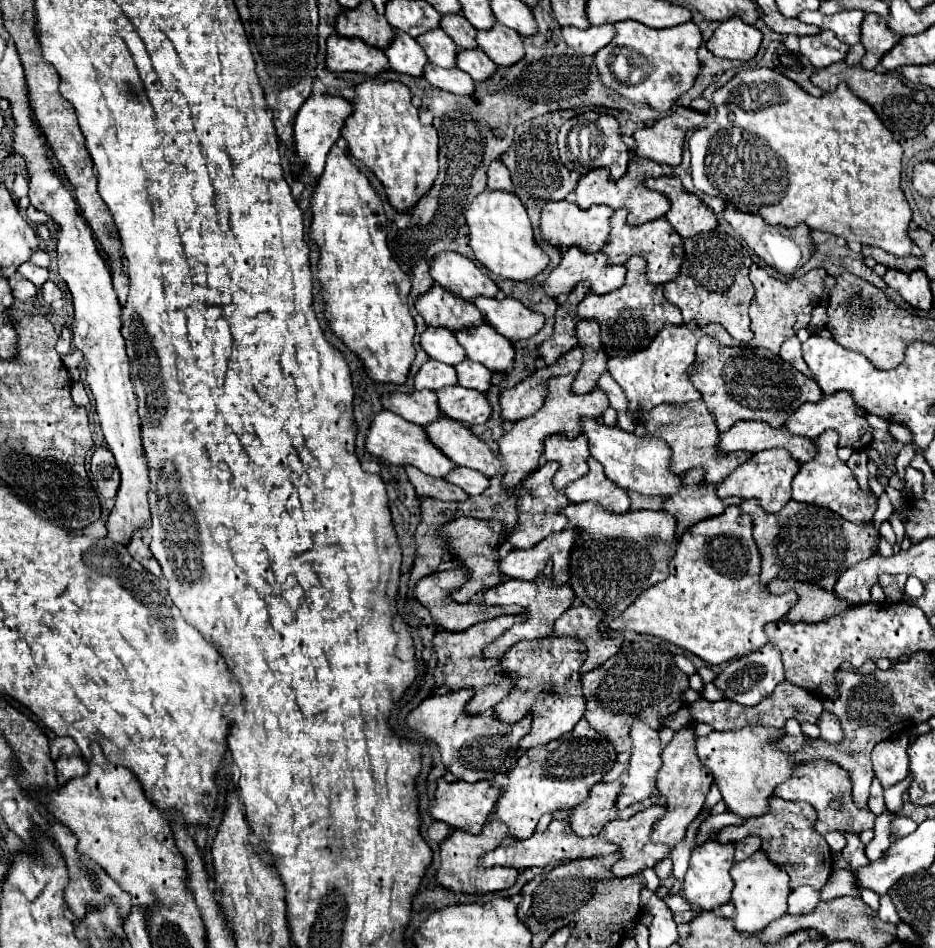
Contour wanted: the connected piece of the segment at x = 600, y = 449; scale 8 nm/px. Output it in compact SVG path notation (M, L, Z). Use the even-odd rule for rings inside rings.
M595 419L583 421L583 433L589 439L591 457L595 457L603 465L605 475L619 487L659 497L675 495L683 487L683 477L671 471L671 449L667 447L667 443L663 443L663 439L637 437L635 433L627 433L619 427L607 427Z

